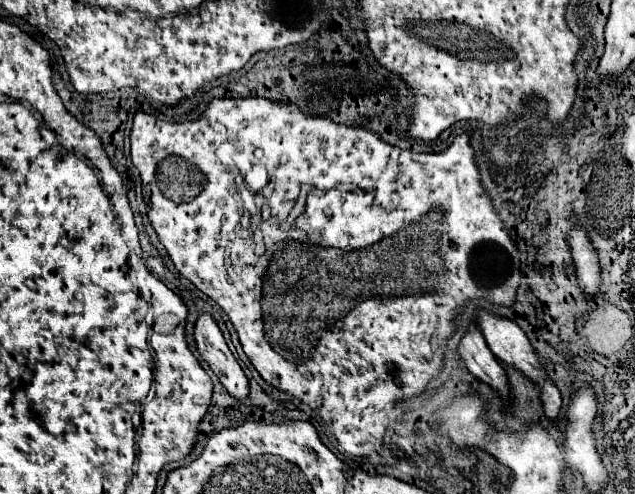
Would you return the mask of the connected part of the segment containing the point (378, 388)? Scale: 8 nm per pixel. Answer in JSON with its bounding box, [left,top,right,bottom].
[131,97,521,457]

